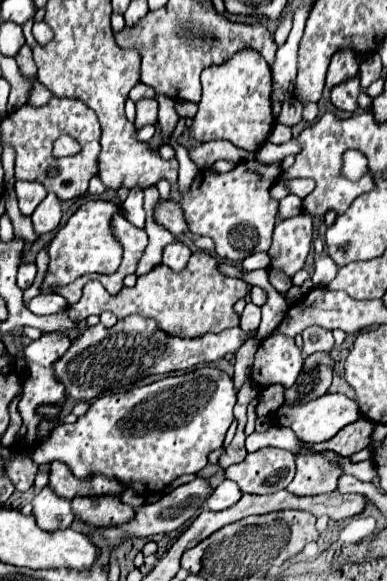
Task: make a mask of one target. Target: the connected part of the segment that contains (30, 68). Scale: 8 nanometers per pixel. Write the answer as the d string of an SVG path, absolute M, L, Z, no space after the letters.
M24 45L24 47L18 51L16 61L18 61L20 73L22 73L26 79L36 79L36 63L34 63L34 57L32 57L32 49L30 49L28 45Z

